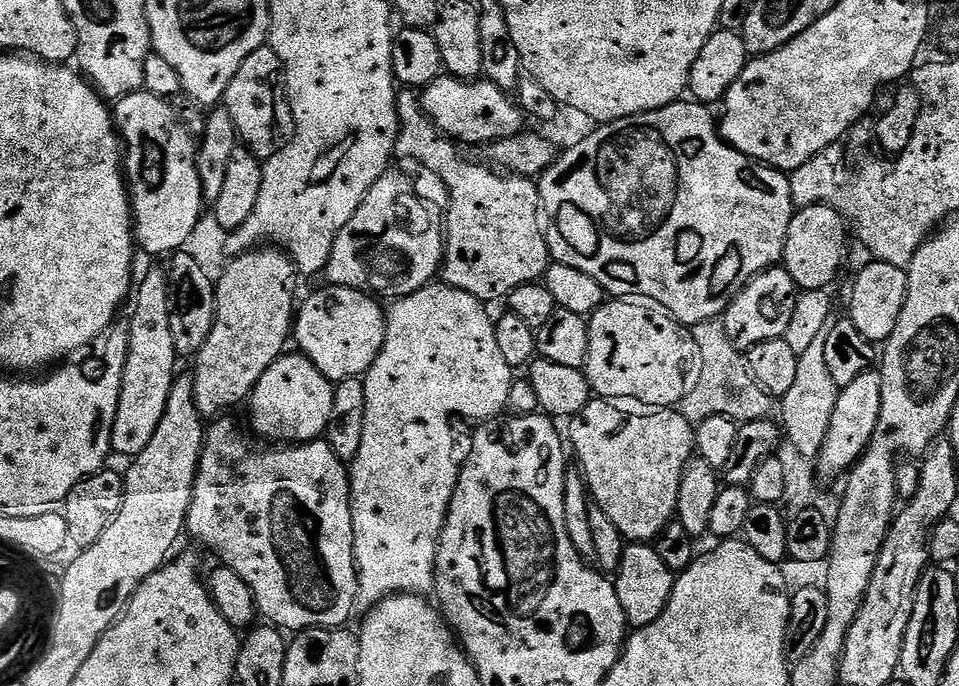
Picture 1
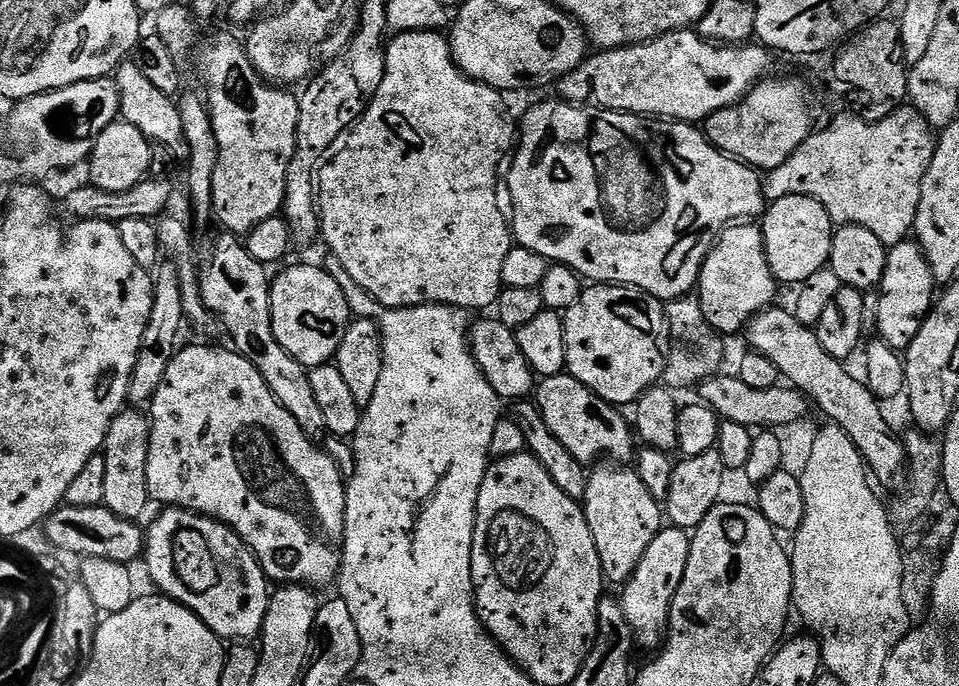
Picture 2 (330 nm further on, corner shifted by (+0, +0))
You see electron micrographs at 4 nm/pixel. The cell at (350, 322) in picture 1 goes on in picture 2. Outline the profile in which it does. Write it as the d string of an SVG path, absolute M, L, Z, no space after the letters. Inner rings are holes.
M312 264L286 269L271 285L274 338L282 342L282 350L309 370L335 361L338 346L342 346L342 338L346 338L348 325L354 319L342 286L323 267L315 268Z

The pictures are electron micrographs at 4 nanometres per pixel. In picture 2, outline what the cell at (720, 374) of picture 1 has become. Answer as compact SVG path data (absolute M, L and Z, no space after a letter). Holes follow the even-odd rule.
M689 294L667 301L666 315L670 339L666 344L663 383L673 390L695 389L723 369L720 367L724 364L725 337L716 332L710 322L706 322L699 295Z

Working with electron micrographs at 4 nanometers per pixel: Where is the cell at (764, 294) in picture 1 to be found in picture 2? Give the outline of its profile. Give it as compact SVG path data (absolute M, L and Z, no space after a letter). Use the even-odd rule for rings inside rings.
M733 222L724 229L716 238L711 250L708 252L706 262L700 271L700 283L698 295L702 314L706 314L706 322L714 326L714 330L725 338L731 338L735 332L743 333L752 319L771 307L778 289L776 275L770 270L766 258L766 246L764 245L764 229L756 222Z

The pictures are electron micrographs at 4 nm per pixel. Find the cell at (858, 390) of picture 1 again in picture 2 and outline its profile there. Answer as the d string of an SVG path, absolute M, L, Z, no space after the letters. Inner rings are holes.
M909 238L888 248L886 270L880 279L876 300L876 328L879 339L885 340L891 348L906 350L914 338L918 338L920 323L932 310L937 283L932 277L924 249Z

